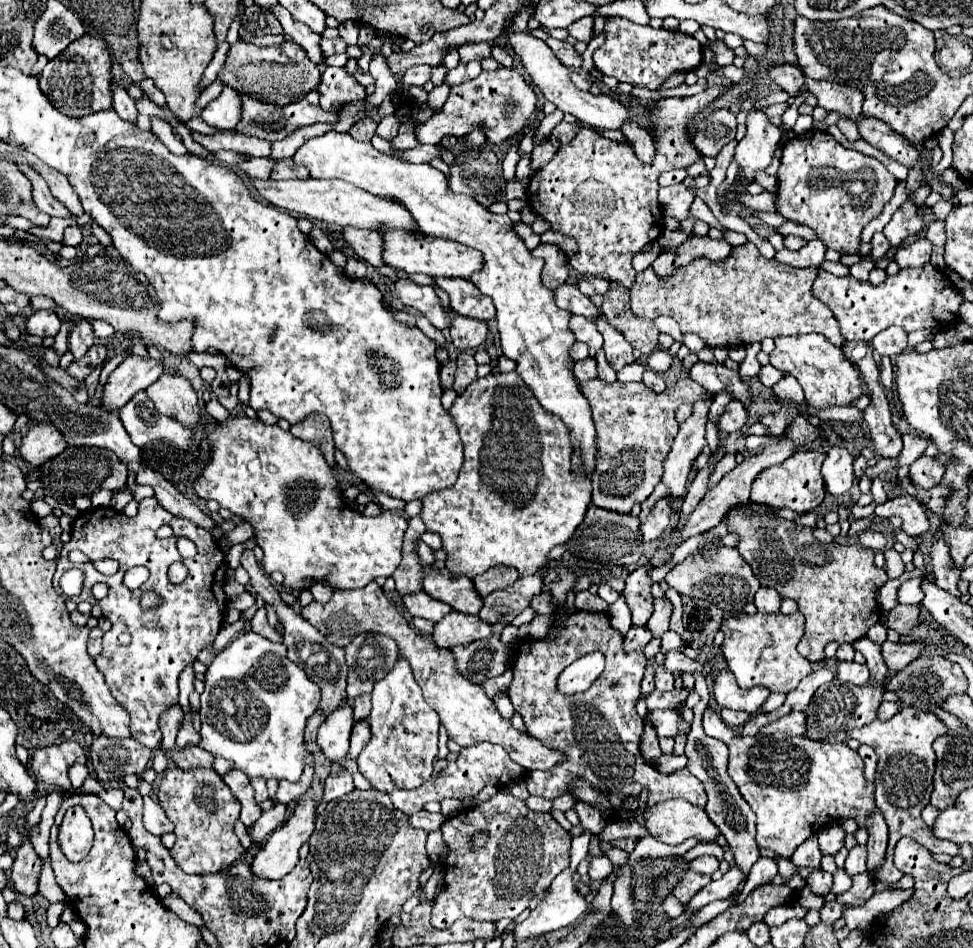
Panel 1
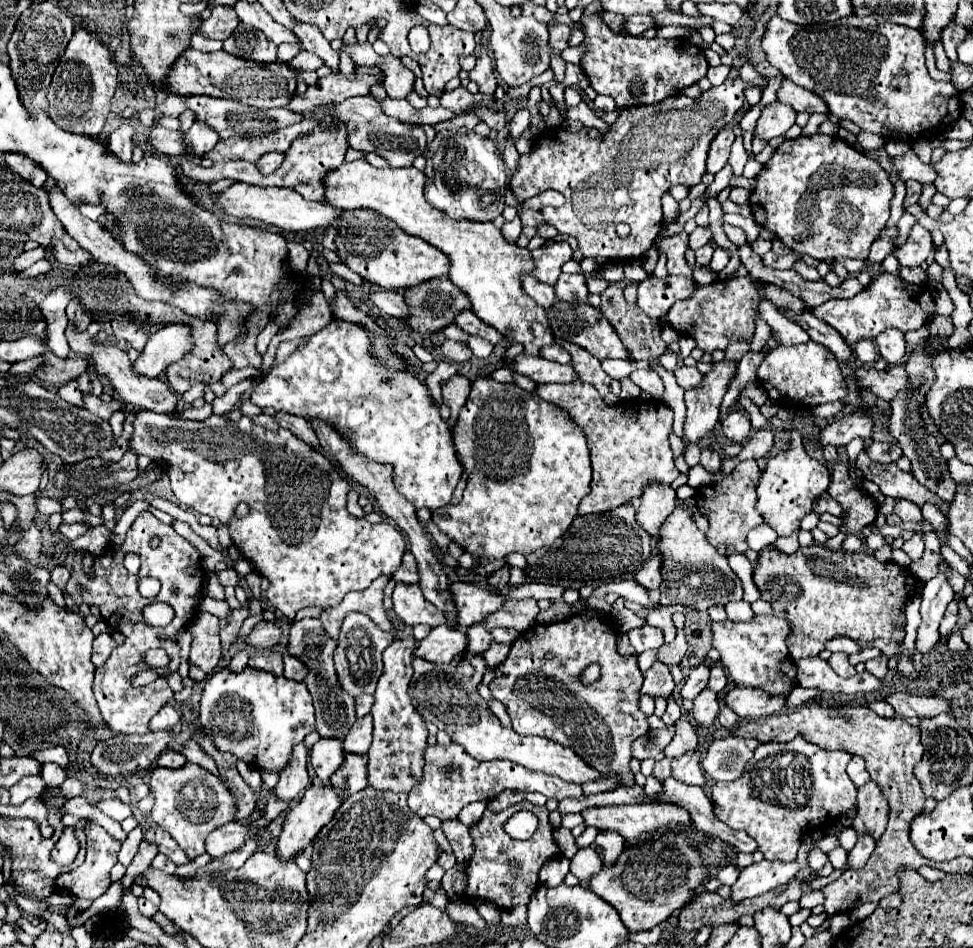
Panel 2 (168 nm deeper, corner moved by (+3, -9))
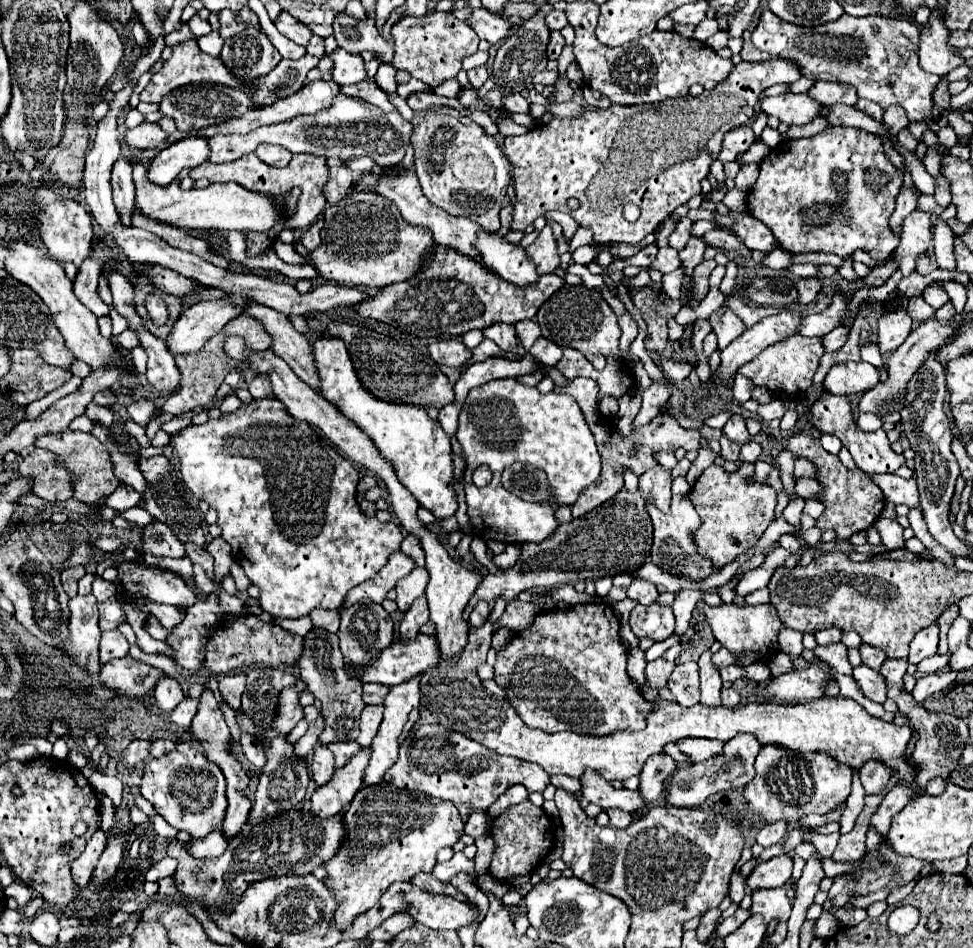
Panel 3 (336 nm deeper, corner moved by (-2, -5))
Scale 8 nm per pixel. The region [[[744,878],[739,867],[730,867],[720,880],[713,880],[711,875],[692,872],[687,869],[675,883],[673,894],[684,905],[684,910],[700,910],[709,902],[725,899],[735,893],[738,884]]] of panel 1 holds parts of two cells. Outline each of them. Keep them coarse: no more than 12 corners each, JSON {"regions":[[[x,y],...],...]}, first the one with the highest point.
{"regions":[[[730,867],[684,904],[700,910],[709,902],[735,893],[744,878],[739,867]],[[687,869],[673,894],[684,905],[709,882],[711,875]]]}

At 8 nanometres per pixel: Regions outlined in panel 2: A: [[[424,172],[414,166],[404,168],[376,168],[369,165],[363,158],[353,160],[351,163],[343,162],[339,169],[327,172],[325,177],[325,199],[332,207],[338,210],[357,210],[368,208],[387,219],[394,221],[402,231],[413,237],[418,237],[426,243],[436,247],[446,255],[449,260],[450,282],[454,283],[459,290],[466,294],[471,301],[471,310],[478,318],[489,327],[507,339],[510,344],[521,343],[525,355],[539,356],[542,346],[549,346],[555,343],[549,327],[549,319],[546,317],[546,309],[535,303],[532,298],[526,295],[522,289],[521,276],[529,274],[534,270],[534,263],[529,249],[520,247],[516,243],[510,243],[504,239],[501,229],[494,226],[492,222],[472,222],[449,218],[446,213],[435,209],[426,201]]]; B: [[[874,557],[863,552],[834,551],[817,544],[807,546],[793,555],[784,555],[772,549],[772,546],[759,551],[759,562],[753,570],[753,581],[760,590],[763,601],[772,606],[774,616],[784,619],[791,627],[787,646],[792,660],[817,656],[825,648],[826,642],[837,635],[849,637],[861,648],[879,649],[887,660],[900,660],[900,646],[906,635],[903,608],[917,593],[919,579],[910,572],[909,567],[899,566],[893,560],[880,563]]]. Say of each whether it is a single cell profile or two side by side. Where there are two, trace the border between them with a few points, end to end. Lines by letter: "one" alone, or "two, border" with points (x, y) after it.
A: one
B: one

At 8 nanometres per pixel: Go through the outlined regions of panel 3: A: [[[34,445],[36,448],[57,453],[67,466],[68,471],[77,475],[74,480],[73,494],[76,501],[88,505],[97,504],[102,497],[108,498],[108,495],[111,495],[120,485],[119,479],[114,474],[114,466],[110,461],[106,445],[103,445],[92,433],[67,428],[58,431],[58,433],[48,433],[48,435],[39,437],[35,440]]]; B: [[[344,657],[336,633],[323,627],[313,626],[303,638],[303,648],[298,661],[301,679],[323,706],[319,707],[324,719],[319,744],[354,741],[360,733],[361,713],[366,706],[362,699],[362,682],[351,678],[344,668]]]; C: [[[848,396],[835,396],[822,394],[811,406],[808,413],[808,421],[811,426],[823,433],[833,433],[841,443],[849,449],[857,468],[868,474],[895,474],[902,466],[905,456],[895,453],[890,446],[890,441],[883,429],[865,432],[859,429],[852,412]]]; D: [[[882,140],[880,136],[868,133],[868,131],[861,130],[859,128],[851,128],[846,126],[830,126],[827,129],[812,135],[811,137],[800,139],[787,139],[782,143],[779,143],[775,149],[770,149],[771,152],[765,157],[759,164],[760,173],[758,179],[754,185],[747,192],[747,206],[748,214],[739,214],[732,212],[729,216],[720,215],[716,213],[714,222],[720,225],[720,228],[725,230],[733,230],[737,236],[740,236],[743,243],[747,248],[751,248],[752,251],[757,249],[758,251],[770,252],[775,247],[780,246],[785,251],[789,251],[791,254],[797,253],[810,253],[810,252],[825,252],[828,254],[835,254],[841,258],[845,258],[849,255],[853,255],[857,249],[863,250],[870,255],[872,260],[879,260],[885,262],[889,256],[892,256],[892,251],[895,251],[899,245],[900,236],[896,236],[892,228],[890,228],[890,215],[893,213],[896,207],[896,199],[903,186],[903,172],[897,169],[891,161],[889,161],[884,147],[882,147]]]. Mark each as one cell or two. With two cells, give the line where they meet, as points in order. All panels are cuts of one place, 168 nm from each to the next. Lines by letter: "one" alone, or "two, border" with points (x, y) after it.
A: one
B: one
C: one
D: two, border (748, 214), (757, 218), (769, 229), (778, 245)

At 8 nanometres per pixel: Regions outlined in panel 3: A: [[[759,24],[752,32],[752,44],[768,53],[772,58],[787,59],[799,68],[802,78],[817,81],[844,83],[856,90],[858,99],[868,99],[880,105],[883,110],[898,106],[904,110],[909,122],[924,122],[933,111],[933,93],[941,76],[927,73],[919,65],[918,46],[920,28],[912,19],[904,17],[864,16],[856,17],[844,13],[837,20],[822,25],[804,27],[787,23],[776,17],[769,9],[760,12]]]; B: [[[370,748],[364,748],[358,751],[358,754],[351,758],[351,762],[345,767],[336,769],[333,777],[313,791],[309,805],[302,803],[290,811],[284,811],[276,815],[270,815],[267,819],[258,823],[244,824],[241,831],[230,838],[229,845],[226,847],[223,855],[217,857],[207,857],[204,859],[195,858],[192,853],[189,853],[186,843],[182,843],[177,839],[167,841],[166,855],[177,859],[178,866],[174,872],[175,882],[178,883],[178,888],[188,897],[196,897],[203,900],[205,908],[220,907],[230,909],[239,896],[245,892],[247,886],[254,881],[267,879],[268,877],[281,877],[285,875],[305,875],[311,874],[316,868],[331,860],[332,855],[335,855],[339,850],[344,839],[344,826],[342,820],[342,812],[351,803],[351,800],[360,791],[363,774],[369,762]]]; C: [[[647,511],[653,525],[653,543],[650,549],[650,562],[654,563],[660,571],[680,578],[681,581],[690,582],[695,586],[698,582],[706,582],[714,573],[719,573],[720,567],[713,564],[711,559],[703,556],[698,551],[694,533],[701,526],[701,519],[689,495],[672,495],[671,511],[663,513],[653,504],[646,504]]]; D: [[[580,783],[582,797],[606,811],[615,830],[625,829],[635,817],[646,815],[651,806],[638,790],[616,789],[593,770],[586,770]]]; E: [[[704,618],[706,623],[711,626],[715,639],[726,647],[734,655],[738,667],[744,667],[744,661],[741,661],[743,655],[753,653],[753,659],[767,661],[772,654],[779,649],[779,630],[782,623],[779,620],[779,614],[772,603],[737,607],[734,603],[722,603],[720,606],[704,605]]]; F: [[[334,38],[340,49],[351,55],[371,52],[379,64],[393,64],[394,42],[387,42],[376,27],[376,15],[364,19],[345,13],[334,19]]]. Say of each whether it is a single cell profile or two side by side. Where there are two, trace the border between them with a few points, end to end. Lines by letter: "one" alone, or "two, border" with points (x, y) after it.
A: one
B: two, border (309, 805), (310, 812), (315, 817), (326, 818), (335, 814), (340, 815)
C: one
D: two, border (607, 812), (615, 808), (622, 809), (635, 816)
E: one
F: one

